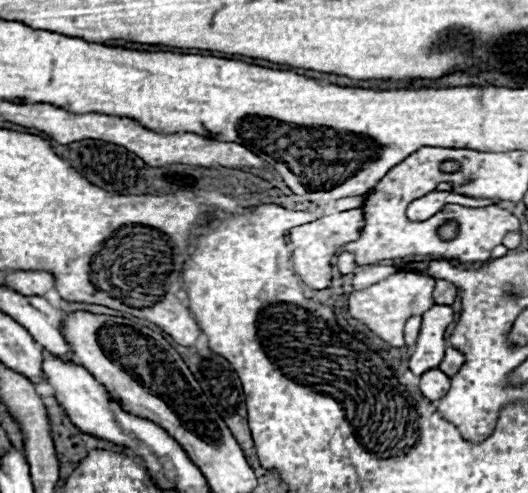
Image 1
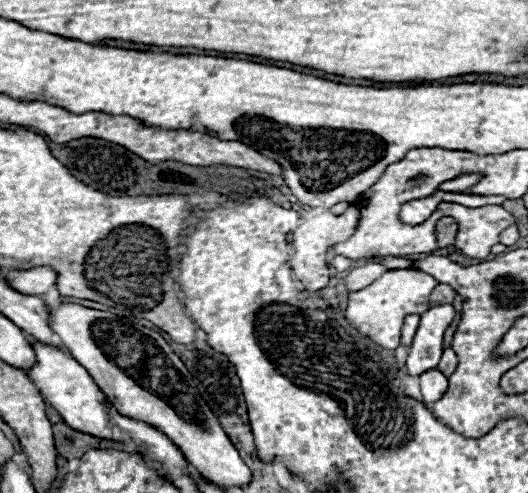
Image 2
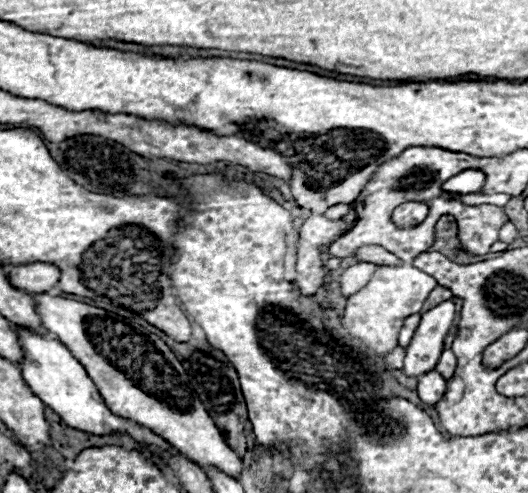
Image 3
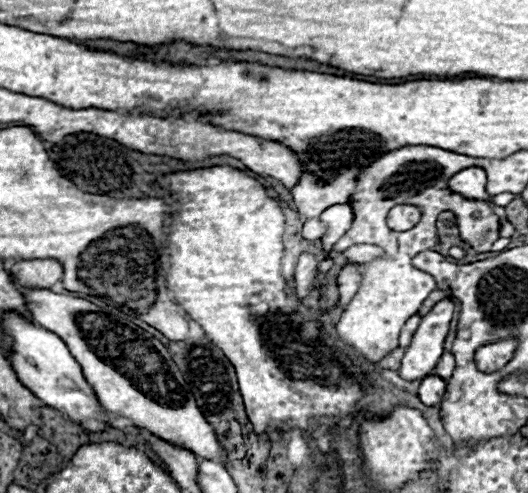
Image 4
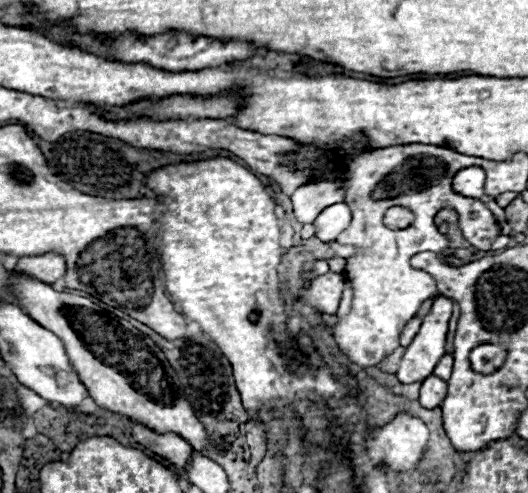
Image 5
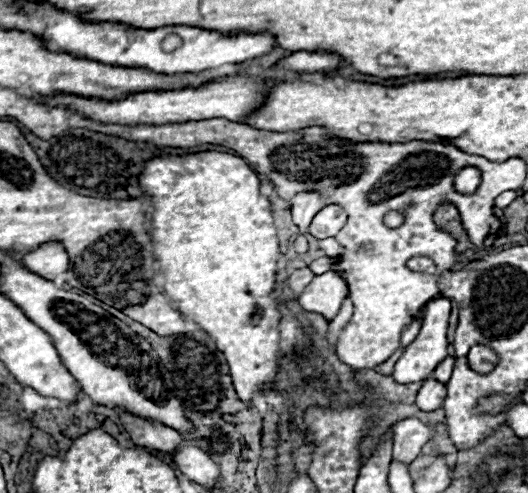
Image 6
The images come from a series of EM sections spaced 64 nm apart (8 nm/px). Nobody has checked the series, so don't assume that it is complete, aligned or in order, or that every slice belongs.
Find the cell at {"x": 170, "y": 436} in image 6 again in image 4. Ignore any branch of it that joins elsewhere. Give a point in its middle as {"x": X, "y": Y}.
{"x": 184, "y": 466}

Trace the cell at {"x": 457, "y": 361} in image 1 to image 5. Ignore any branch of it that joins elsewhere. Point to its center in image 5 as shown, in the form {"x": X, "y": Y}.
{"x": 444, "y": 371}

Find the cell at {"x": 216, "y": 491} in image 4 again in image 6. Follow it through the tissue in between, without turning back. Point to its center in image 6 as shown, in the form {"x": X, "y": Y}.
{"x": 197, "y": 466}

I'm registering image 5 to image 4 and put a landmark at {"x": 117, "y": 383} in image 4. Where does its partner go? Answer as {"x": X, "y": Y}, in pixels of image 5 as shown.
{"x": 117, "y": 383}

